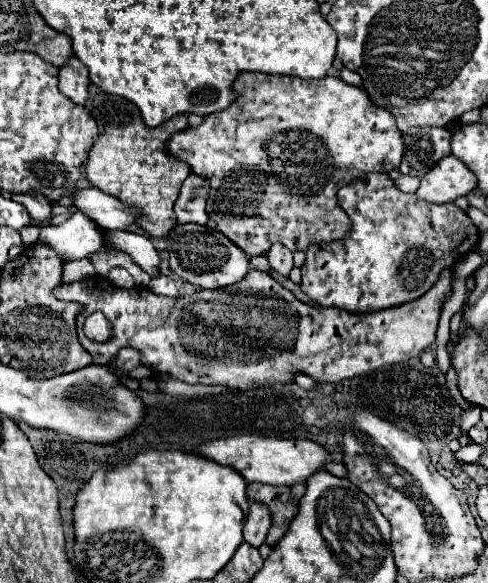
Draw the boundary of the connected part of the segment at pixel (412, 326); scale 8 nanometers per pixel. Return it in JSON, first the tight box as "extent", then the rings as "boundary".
{"extent":[52,268,454,388],"boundary":[[[446,268],[440,280],[428,290],[420,300],[402,304],[396,308],[372,312],[372,314],[348,314],[338,308],[308,306],[300,302],[292,292],[282,288],[270,274],[250,270],[240,282],[220,288],[220,290],[200,290],[194,296],[168,298],[158,296],[148,288],[118,288],[100,276],[84,278],[72,284],[58,284],[52,294],[58,300],[80,302],[84,306],[84,320],[92,312],[104,312],[114,328],[112,340],[98,344],[84,336],[84,322],[76,322],[80,344],[90,352],[96,364],[108,364],[120,348],[128,346],[142,352],[144,364],[152,368],[154,374],[168,374],[186,384],[220,384],[228,388],[260,388],[274,384],[290,384],[296,372],[306,372],[318,384],[336,384],[344,378],[360,376],[372,372],[386,364],[406,362],[412,356],[424,352],[436,338],[438,320],[442,306],[452,290],[454,268]]]}

